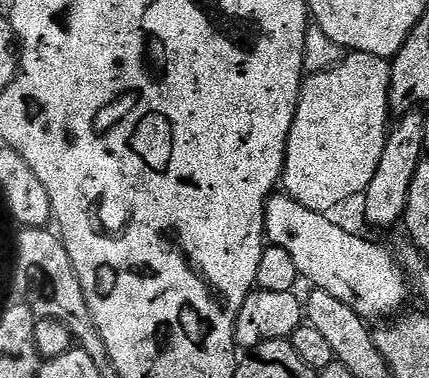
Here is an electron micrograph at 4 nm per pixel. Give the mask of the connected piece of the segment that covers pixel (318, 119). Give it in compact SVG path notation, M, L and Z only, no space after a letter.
M350 52L342 58L340 63L324 71L314 72L302 82L295 117L292 119L291 133L288 134L288 141L285 145L284 171L281 183L284 192L290 195L297 203L303 205L304 208L321 214L332 212L331 209L353 198L355 195L357 197L362 196L367 185L371 183L371 178L374 177L375 170L379 167L379 160L383 155L389 128L389 120L387 121L387 119L391 117L389 110L390 66L388 60L379 58L378 55Z

